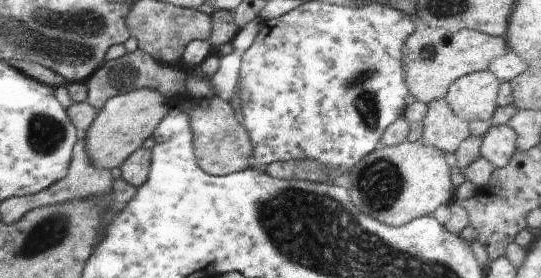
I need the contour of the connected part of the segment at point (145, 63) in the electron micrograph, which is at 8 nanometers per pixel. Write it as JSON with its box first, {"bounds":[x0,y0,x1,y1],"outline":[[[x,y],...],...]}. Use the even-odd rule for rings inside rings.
{"bounds":[85,49,188,111],"outline":[[[143,49],[127,53],[122,57],[105,61],[85,83],[88,88],[86,102],[91,103],[93,108],[100,111],[103,105],[111,97],[128,93],[138,88],[152,88],[162,92],[169,101],[177,98],[185,98],[188,95],[186,80],[187,74],[181,66],[164,65],[157,62],[150,54],[143,52]]]}

